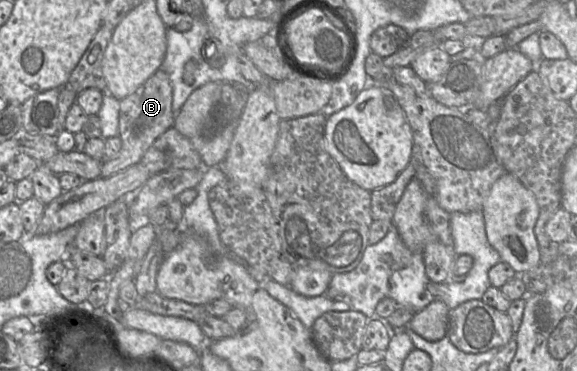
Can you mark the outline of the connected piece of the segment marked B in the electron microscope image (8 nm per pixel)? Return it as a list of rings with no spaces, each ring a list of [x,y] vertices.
[[[158,69],[133,94],[120,100],[119,137],[122,147],[115,159],[102,160],[100,177],[108,178],[138,164],[155,140],[169,128],[174,127],[174,121],[170,79],[167,73]]]

